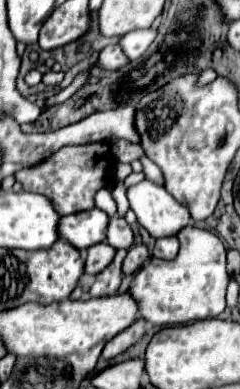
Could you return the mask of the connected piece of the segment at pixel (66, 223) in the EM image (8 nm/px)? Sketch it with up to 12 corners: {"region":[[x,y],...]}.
{"region":[[99,208],[61,216],[59,238],[79,250],[105,242]]}

